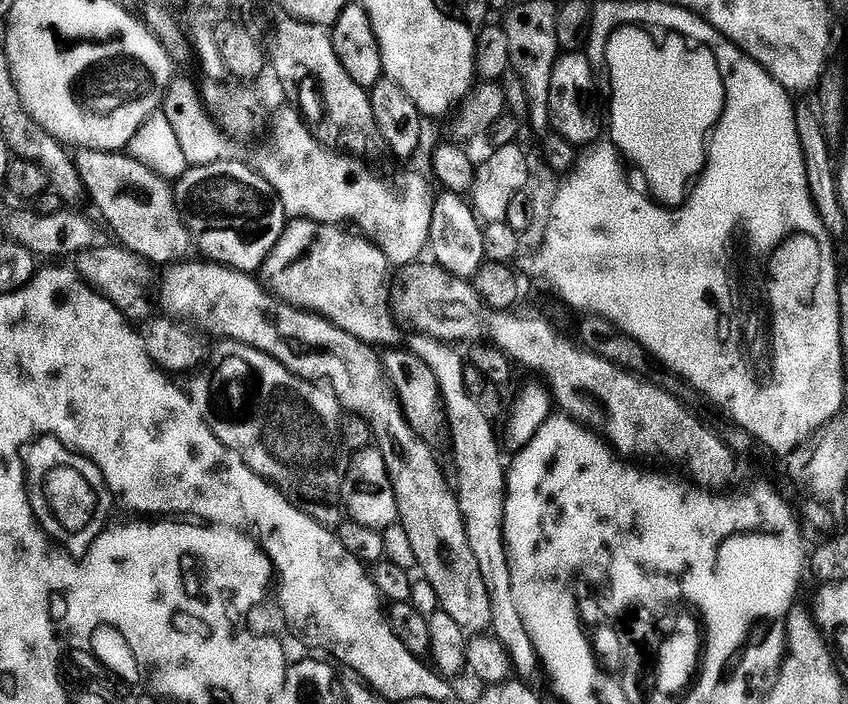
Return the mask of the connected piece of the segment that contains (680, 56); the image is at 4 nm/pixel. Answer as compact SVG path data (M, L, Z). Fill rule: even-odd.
M625 24L610 34L604 70L608 72L612 88L610 117L615 121L616 140L621 148L627 149L629 155L643 165L647 173L658 181L660 188L679 189L700 165L704 132L720 111L720 79L712 57L705 50L695 48L695 45L684 44L672 33Z

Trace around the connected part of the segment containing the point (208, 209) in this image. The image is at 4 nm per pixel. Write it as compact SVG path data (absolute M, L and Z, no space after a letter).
M221 158L213 164L192 166L187 170L189 172L181 174L180 181L175 181L174 191L176 204L180 207L180 217L193 233L225 232L228 235L225 237L228 238L246 238L250 243L259 242L260 252L264 252L264 248L271 248L282 238L290 217L283 208L274 186L255 167L246 168L240 160Z

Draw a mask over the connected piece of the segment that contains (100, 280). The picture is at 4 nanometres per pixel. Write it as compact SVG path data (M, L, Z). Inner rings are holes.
M115 243L102 244L79 253L75 257L75 271L79 272L96 291L103 294L128 321L137 322L136 320L146 319L152 312L152 300L154 304L153 269L148 261L129 248L117 246Z

